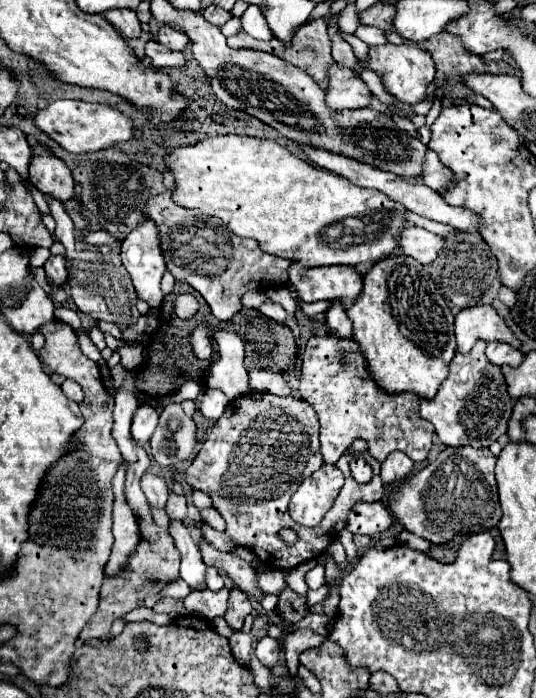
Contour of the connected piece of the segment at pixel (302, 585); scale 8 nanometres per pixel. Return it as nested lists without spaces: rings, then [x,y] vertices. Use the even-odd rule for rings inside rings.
[[[302,565],[302,567],[292,569],[292,571],[286,575],[286,583],[288,583],[288,587],[294,589],[296,593],[300,593],[300,595],[306,595],[306,591],[308,591],[308,585],[306,585],[306,581],[304,581],[306,571],[308,571],[308,567]]]

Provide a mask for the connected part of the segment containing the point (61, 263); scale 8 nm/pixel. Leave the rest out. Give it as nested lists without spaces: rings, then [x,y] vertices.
[[[52,255],[46,265],[46,281],[54,287],[64,287],[66,285],[66,259],[62,255]]]

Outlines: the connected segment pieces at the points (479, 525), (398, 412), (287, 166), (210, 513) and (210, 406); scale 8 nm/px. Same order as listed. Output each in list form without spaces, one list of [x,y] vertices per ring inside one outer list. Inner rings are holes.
[[[444,449],[438,459],[426,465],[422,471],[402,481],[398,489],[388,495],[388,507],[402,529],[430,541],[430,543],[448,543],[454,535],[472,535],[478,531],[488,531],[498,525],[502,511],[498,505],[498,489],[494,481],[496,457],[490,449]]]
[[[316,335],[304,347],[302,357],[302,377],[300,377],[300,397],[308,401],[318,417],[320,417],[320,443],[324,465],[334,465],[338,457],[352,445],[356,439],[364,439],[368,443],[368,451],[380,462],[383,462],[392,451],[406,453],[414,463],[426,461],[426,455],[432,447],[434,429],[432,425],[420,417],[420,399],[414,393],[400,393],[400,395],[386,395],[380,387],[370,379],[364,357],[358,349],[354,339],[338,339],[336,335]]]
[[[238,135],[208,137],[196,145],[172,151],[164,163],[174,177],[172,199],[180,207],[198,209],[206,215],[218,217],[232,233],[256,239],[260,249],[266,253],[288,261],[300,261],[304,267],[362,265],[384,259],[396,247],[398,233],[406,225],[406,209],[402,205],[396,209],[396,203],[382,193],[356,187],[326,169],[316,169],[312,163],[302,161],[288,149],[268,139]]]
[[[202,509],[200,515],[202,515],[202,521],[206,525],[210,525],[212,529],[216,529],[216,531],[224,531],[226,529],[224,519],[220,517],[220,513],[216,513],[216,509]]]
[[[206,389],[204,395],[202,395],[202,401],[200,401],[200,413],[210,419],[210,421],[216,421],[224,409],[228,405],[228,397],[218,391],[218,389]]]

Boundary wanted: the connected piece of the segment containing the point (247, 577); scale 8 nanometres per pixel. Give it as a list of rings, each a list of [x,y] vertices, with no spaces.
[[[202,537],[198,539],[198,549],[202,553],[202,561],[206,565],[214,565],[214,567],[220,567],[226,577],[238,587],[242,589],[244,593],[248,593],[250,597],[254,597],[256,601],[260,601],[260,597],[264,595],[262,591],[256,589],[256,569],[252,565],[248,565],[246,561],[242,561],[238,555],[232,555],[232,553],[224,553],[224,551],[218,551],[214,549],[208,541],[204,541]]]

